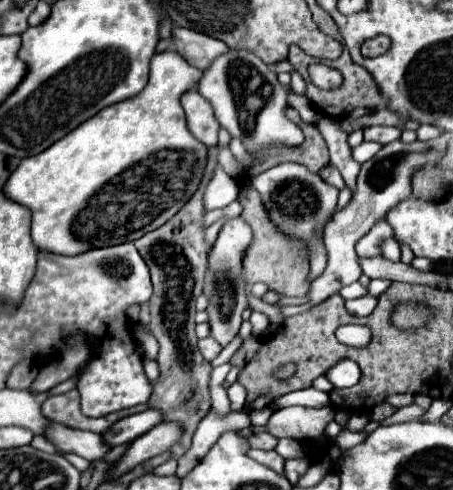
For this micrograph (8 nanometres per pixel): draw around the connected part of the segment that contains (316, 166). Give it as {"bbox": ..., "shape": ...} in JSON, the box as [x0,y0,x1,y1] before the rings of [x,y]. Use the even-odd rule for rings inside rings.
{"bbox":[242,108,330,180],"shape":[[[288,108],[288,118],[304,130],[304,136],[306,136],[304,144],[298,146],[298,148],[270,150],[270,152],[262,154],[262,158],[260,158],[260,156],[254,156],[254,158],[258,158],[260,162],[258,162],[256,166],[252,166],[252,168],[244,168],[244,174],[242,174],[244,180],[248,180],[248,178],[252,178],[252,176],[256,176],[256,174],[272,168],[272,166],[276,166],[276,164],[282,164],[282,162],[298,162],[298,164],[304,164],[304,166],[306,166],[308,170],[312,170],[314,174],[318,174],[318,170],[324,168],[324,166],[330,162],[326,142],[322,140],[322,134],[318,132],[318,128],[302,122],[302,118],[298,116],[298,112],[296,112],[294,108]]]}

